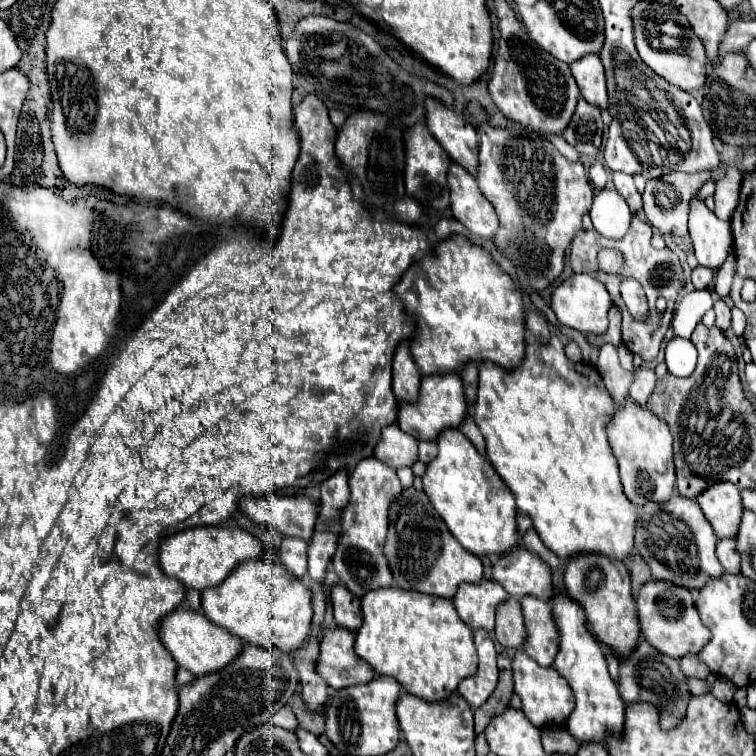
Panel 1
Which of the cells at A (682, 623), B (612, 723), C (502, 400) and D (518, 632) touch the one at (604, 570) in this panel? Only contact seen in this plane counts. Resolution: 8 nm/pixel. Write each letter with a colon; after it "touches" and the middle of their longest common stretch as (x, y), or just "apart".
A: touches (637, 616)
B: touches (586, 620)
C: touches (595, 552)
D: apart

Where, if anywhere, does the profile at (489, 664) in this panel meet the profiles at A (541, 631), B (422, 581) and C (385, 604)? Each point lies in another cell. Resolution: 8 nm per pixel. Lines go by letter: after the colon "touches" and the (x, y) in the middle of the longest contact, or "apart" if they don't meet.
A: apart
B: apart
C: touches (477, 661)

